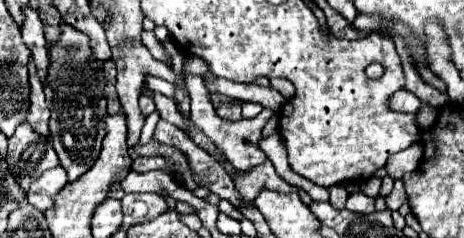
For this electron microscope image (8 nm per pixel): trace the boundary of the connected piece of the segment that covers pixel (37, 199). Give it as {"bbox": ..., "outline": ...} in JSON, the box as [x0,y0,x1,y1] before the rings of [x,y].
{"bbox":[27,165,67,211],"outline":[[[61,165],[45,171],[37,181],[31,183],[27,201],[39,211],[47,211],[53,207],[53,197],[67,185],[67,173]]]}

